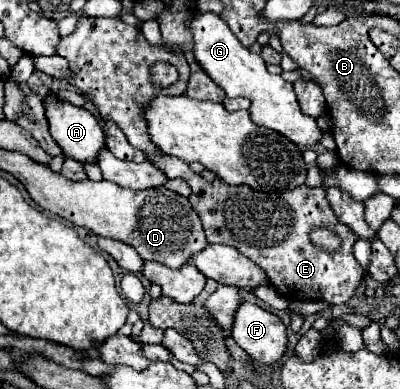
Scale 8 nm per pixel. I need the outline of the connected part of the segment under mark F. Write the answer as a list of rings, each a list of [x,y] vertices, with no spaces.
[[[250,302],[240,304],[232,326],[232,338],[254,362],[264,366],[280,362],[288,348],[286,326],[282,320]]]

